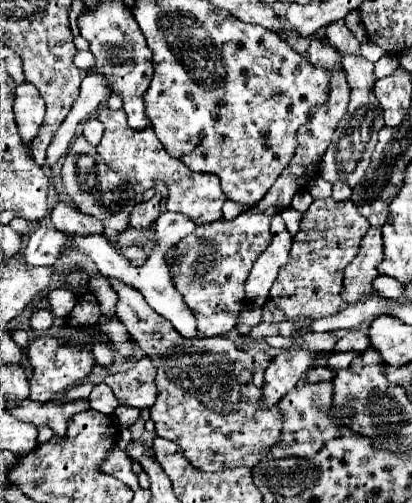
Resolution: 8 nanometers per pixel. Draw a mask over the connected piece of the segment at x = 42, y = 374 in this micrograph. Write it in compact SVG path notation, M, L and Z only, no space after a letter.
M50 336L36 338L28 348L28 358L30 358L30 364L34 366L34 376L30 380L30 400L36 400L36 402L54 400L58 392L86 378L94 364L94 356L87 349L82 349L80 344Z

